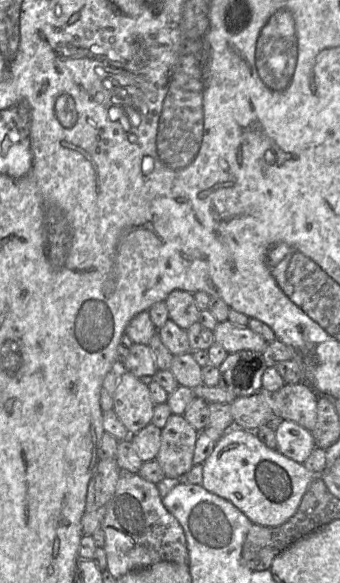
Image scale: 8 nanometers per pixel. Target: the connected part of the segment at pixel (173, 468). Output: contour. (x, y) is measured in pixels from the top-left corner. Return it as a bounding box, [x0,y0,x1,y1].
[155,415,199,479]

